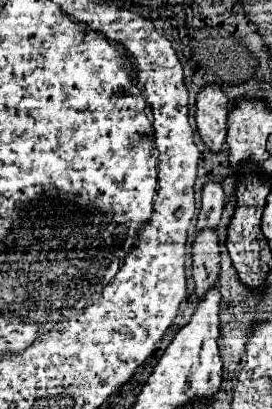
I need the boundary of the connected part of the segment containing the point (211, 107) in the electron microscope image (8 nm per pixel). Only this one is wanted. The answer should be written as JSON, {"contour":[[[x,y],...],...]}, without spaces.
{"contour":[[[204,87],[196,101],[196,125],[212,153],[220,153],[228,133],[228,99],[220,87]]]}

